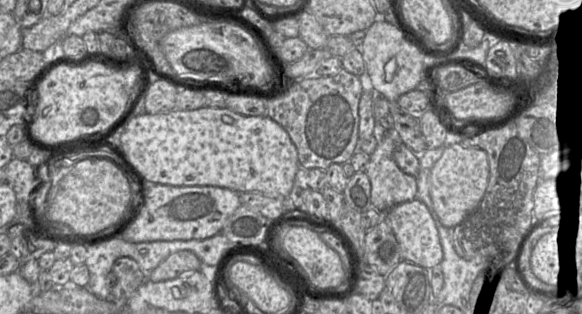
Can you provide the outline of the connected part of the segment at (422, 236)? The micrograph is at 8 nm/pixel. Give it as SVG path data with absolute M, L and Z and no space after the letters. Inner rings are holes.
M417 198L395 205L388 210L388 223L397 240L401 260L430 269L440 265L443 257L436 225L427 206Z

